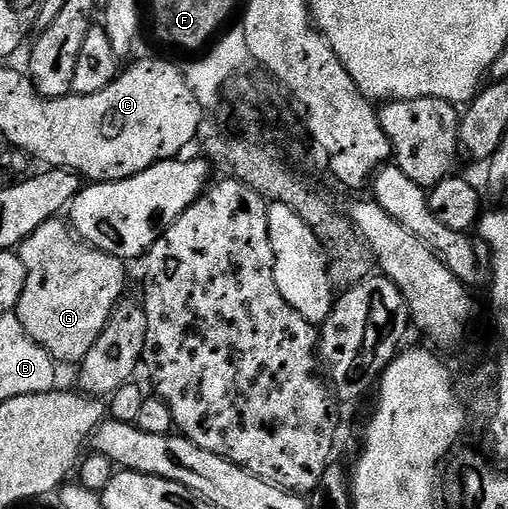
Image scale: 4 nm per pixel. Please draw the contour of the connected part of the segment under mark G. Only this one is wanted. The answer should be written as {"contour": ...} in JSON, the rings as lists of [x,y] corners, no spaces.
{"contour":[[[60,219],[42,223],[19,246],[26,263],[26,291],[18,299],[16,314],[34,339],[57,363],[78,363],[94,347],[124,293],[124,265],[119,257],[103,253],[80,240]]]}

